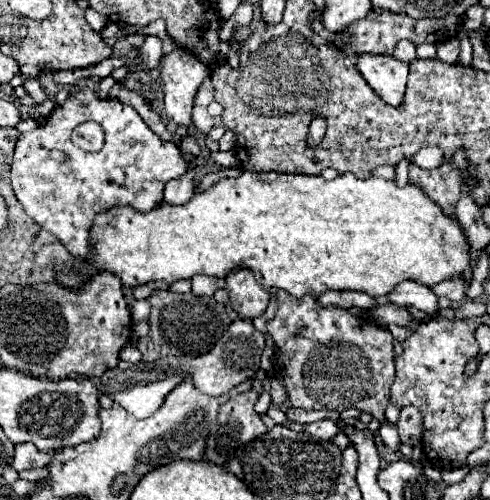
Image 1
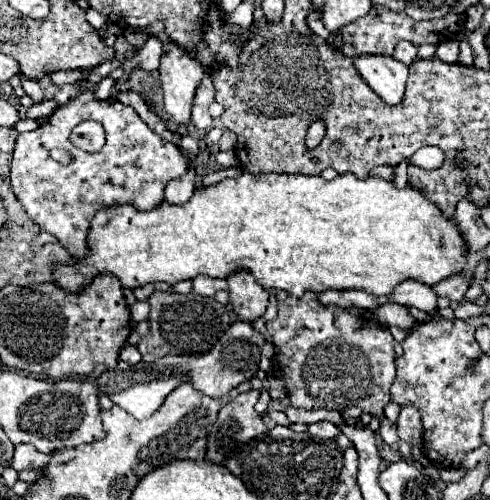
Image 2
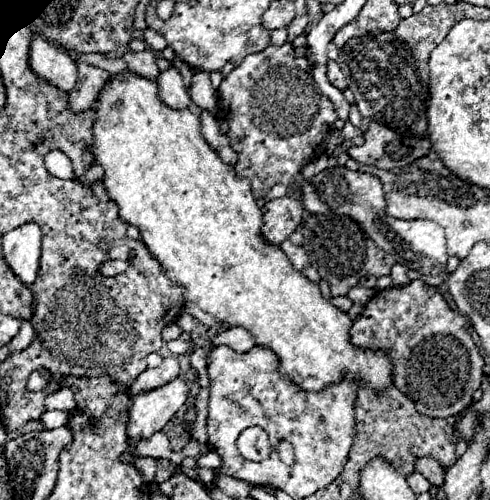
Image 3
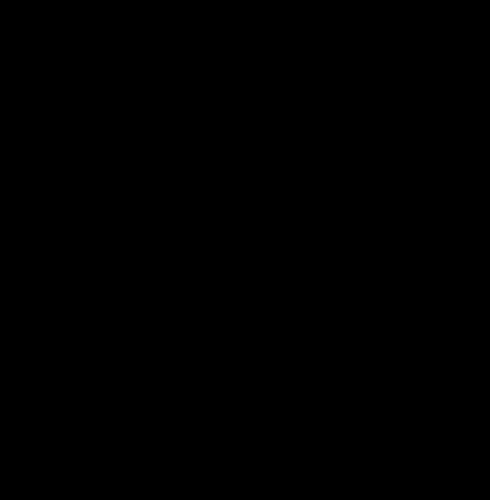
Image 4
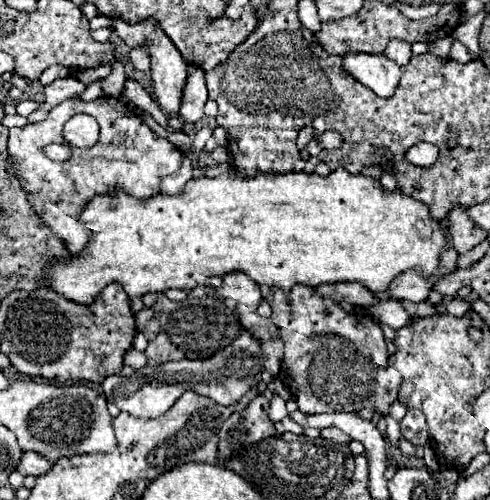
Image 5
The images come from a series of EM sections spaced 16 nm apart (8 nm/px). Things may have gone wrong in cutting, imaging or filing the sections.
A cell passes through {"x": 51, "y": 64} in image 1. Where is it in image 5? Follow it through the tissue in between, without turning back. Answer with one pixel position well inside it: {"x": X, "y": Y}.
{"x": 57, "y": 33}

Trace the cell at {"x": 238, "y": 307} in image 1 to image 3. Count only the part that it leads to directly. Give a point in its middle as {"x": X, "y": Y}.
{"x": 283, "y": 216}

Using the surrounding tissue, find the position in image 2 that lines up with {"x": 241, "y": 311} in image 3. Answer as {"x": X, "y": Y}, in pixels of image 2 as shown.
{"x": 200, "y": 209}

